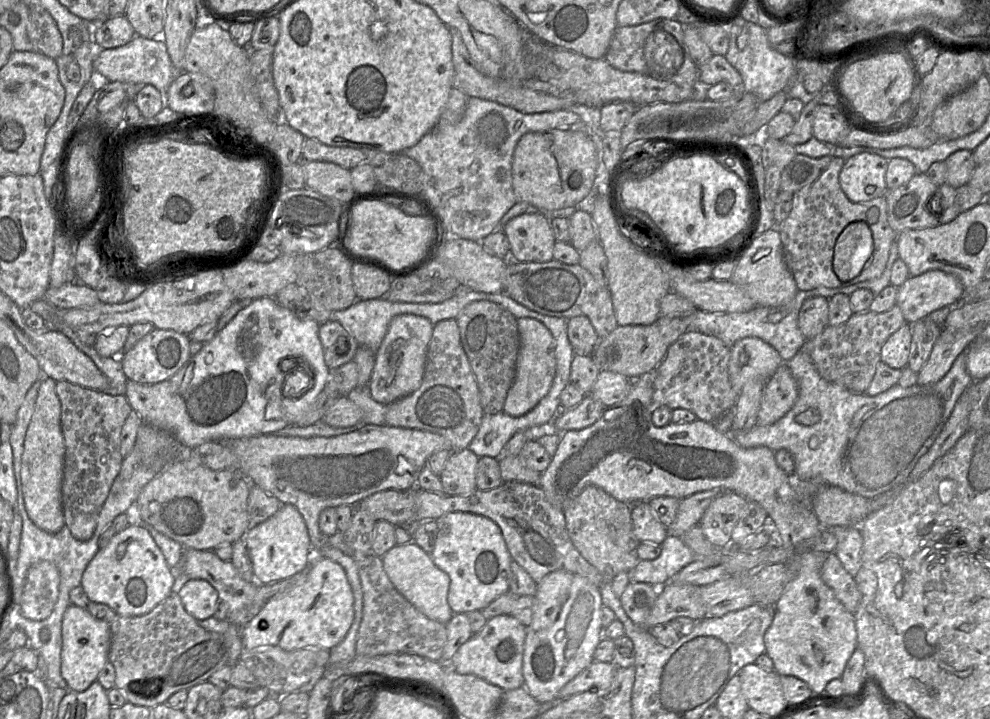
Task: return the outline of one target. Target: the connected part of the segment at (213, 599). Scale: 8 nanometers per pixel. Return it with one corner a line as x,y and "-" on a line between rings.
188,579
178,592
185,610
197,621
214,615
219,602
218,591
204,579

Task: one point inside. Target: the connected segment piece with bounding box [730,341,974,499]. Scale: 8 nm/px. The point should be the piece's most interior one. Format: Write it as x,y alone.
866,445

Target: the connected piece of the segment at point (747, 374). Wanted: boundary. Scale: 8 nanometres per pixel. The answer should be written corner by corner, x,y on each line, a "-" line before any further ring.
745,337
730,348
729,377
738,393
746,383
761,378
769,379
784,363
779,353
768,343
755,337

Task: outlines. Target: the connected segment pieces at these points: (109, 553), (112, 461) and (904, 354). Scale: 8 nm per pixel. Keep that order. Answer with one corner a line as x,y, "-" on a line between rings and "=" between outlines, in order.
134,518
134,524
113,535
107,546
99,549
85,568
81,587
87,597
110,607
118,616
149,613
172,592
176,571
170,568
154,539
=
57,381
55,389
61,403
65,443
62,481
64,521
75,539
87,541
95,531
103,504
120,472
123,462
121,430
132,408
123,395
112,396
68,381
=
905,322
881,348
881,361
891,368
903,369
908,365
912,345
911,325

